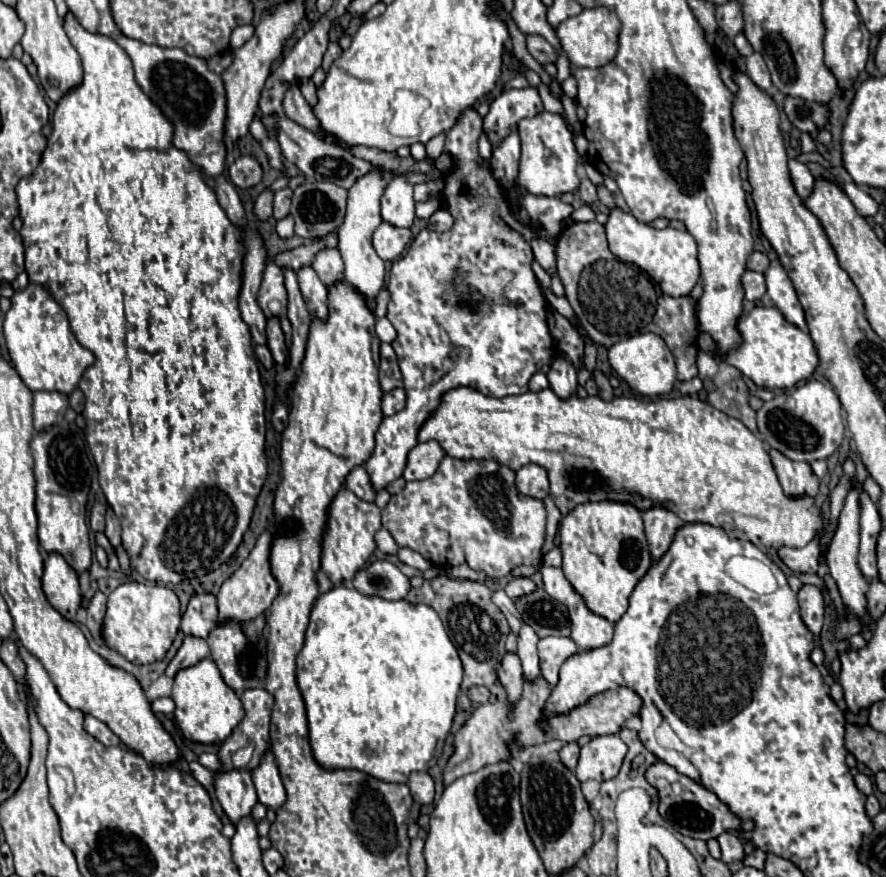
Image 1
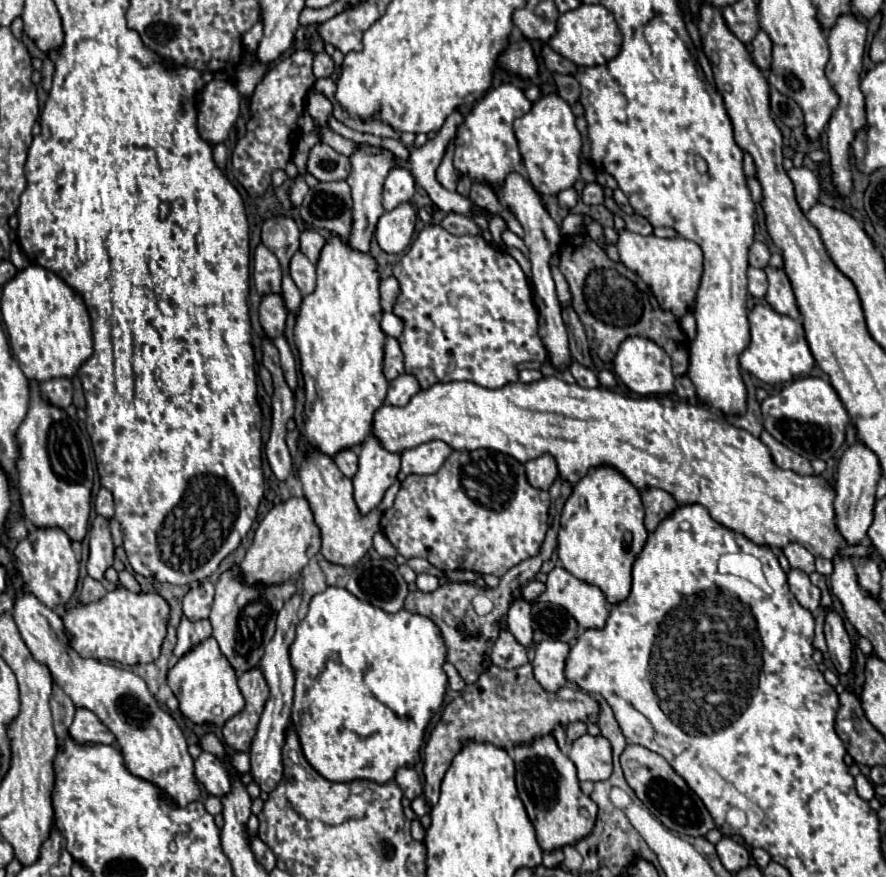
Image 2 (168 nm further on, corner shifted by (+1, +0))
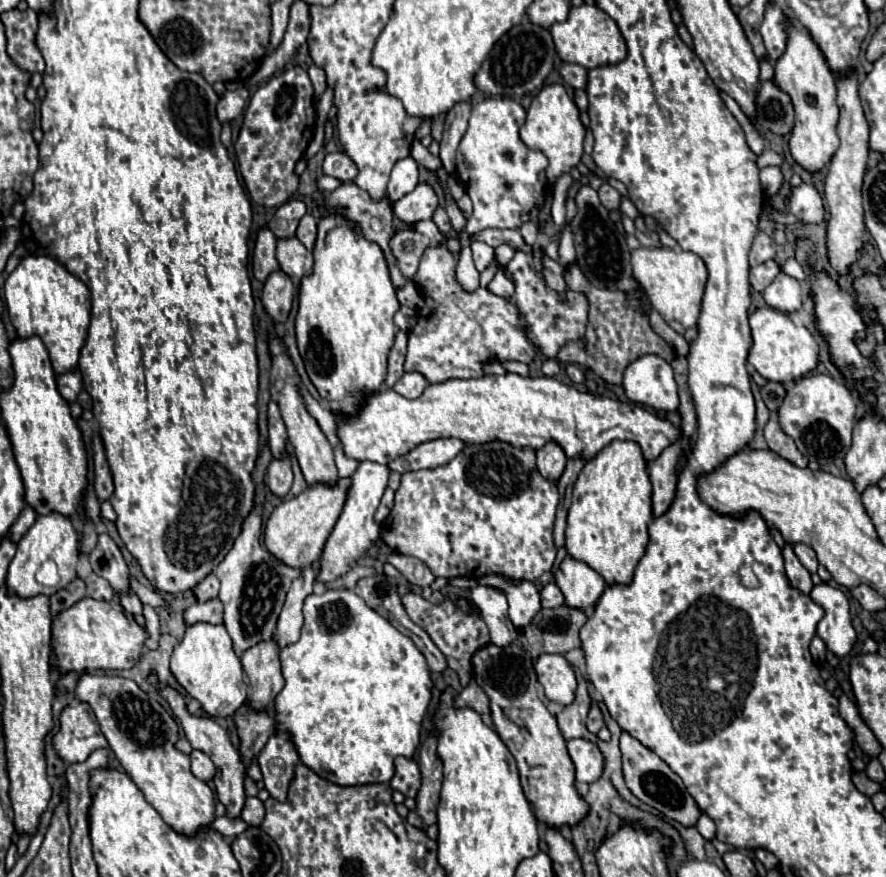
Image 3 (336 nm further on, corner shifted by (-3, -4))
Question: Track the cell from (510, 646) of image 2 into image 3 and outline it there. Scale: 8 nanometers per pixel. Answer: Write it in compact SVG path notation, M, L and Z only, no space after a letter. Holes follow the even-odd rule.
M473 587L469 589L469 597L481 609L481 617L489 627L491 643L497 647L509 647L509 643L515 643L519 631L509 621L503 591L497 591L495 587Z

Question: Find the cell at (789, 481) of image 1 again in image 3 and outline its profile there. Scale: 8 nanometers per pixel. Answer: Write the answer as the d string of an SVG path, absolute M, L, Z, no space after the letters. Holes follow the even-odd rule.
M771 415L769 423L765 425L765 441L767 441L769 449L775 451L779 457L785 457L787 461L791 461L793 465L797 465L797 467L801 467L801 469L807 467L807 459L797 451L793 439L787 437L787 435L781 431L775 415Z

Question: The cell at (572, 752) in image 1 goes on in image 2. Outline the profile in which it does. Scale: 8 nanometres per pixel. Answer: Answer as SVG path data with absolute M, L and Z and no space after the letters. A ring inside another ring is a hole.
M575 721L567 727L567 741L571 743L571 741L575 741L577 737L581 737L585 733L587 733L587 723L585 721Z

